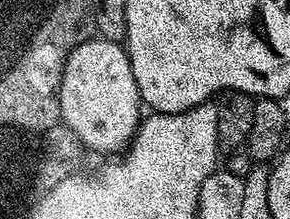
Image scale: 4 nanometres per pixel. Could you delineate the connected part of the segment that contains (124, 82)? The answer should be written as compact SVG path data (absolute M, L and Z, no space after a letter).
M93 36L75 50L74 58L68 60L66 83L60 84L60 105L66 109L66 118L74 130L89 140L90 152L98 156L117 155L122 152L122 141L133 139L136 133L134 110L140 106L125 45Z

